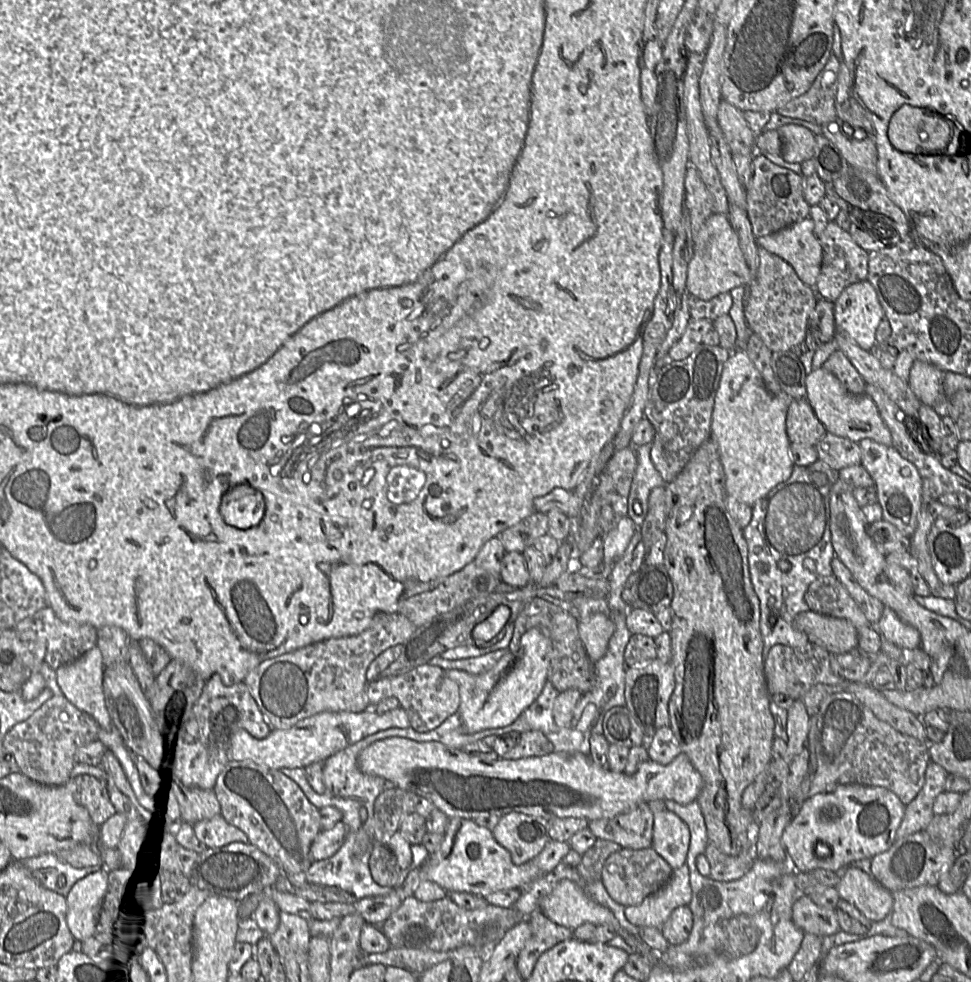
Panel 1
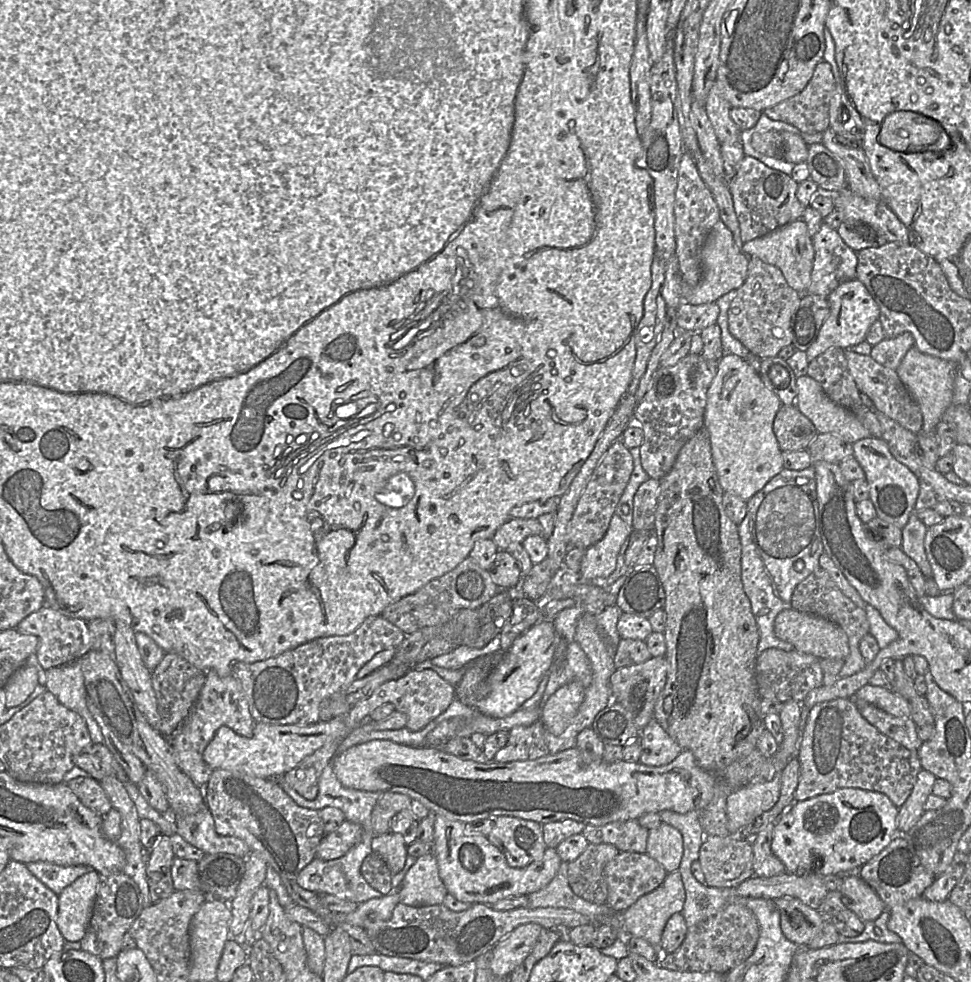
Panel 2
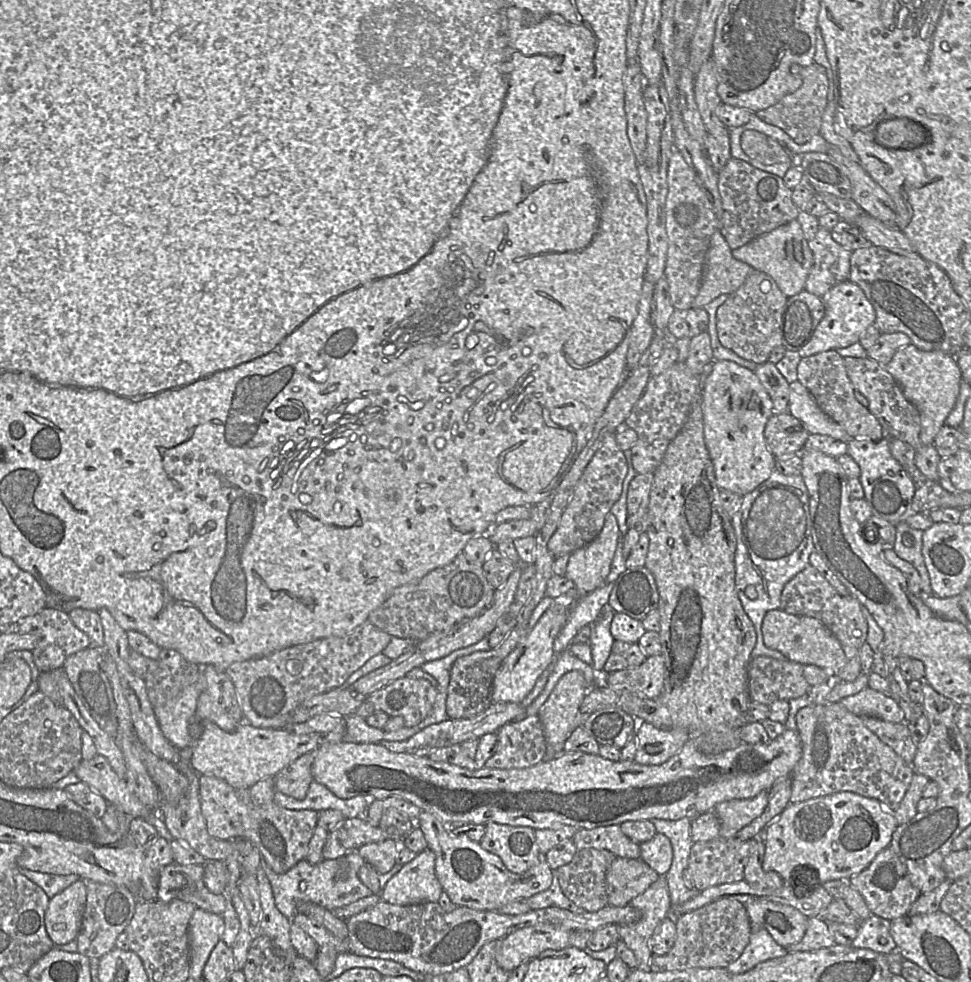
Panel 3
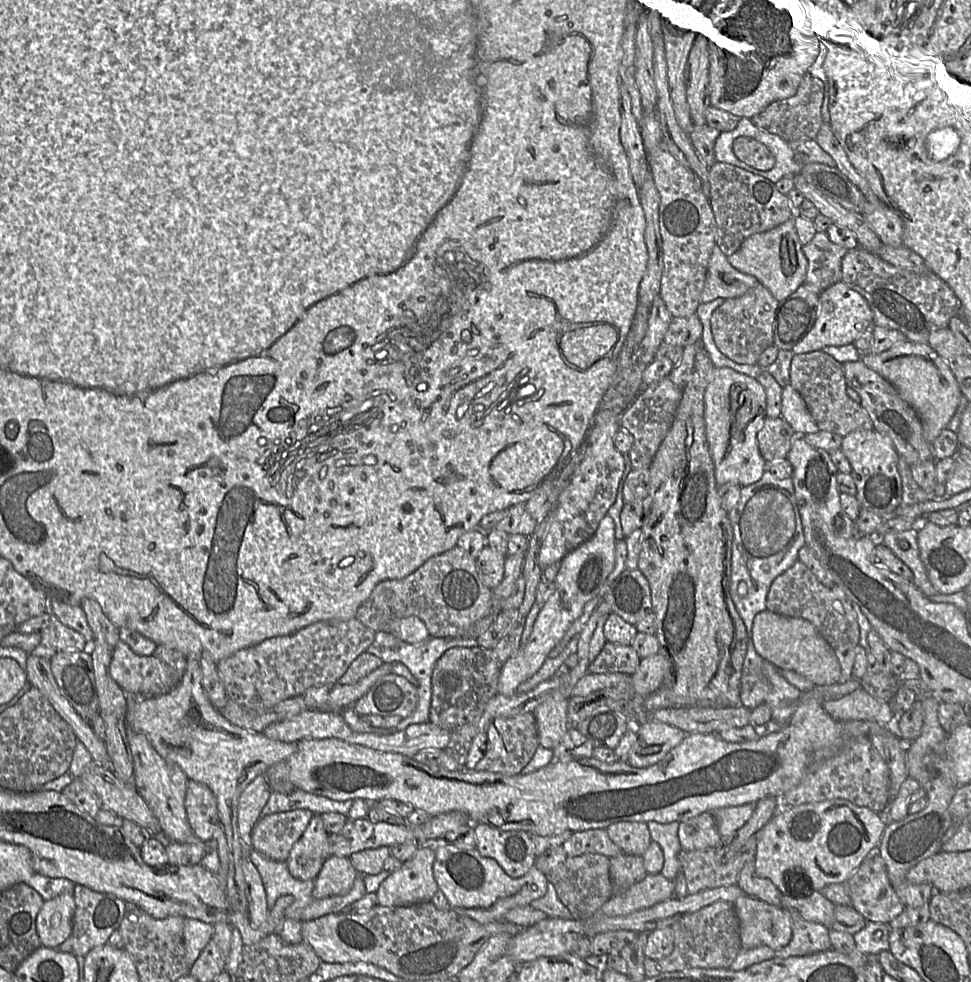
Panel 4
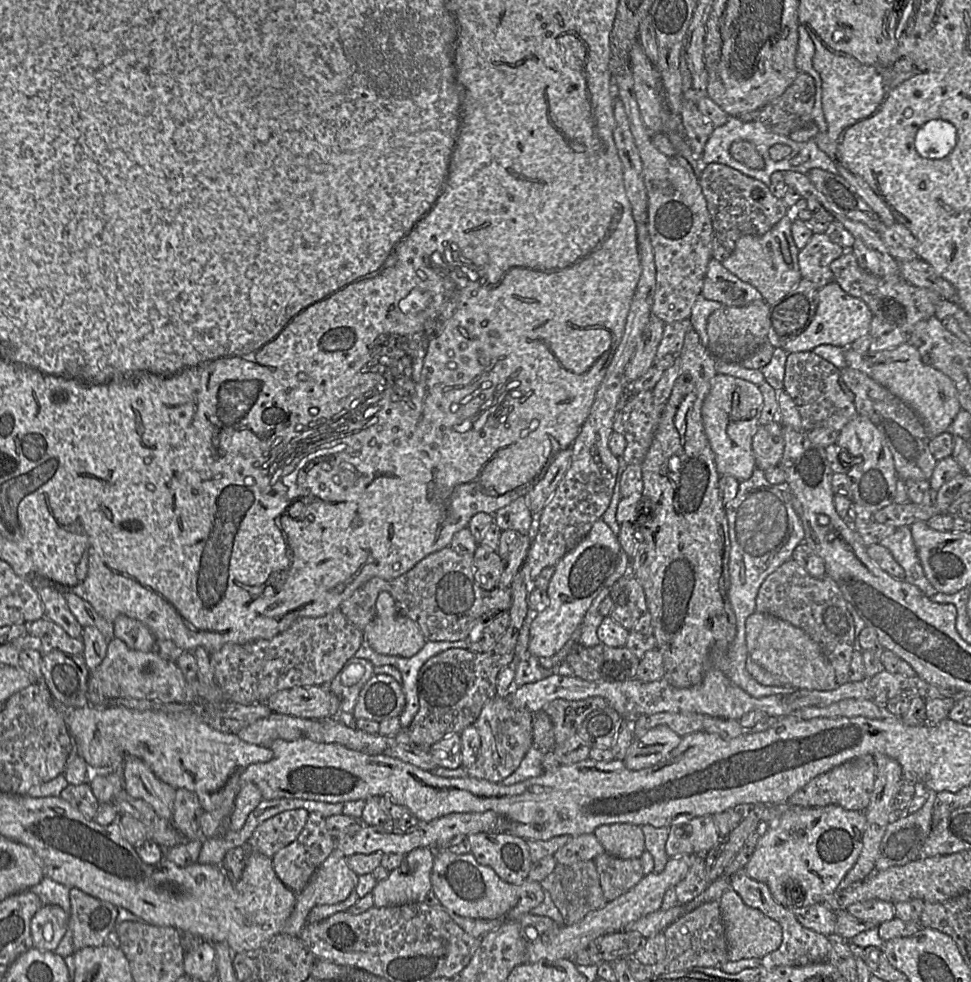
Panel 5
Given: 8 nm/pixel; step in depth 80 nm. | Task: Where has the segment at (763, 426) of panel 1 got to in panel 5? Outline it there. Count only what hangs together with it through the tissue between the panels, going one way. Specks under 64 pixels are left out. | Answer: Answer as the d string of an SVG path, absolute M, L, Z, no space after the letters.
M717 373L702 405L702 421L720 477L733 476L739 482L748 480L756 467L752 440L759 428L763 395L759 386L732 376Z

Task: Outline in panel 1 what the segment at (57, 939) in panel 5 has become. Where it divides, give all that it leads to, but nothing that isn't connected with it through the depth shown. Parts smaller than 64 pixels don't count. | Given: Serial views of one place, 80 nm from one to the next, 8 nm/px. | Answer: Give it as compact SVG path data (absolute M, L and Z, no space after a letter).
M99 869L76 881L65 896L66 922L75 940L84 941L97 925L108 885L108 871Z

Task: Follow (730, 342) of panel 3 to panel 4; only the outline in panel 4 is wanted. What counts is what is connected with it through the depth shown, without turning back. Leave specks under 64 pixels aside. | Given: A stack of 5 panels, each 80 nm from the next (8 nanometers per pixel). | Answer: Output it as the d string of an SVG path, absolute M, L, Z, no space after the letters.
M761 283L745 294L728 298L711 316L711 331L719 351L739 364L757 365L762 352L773 346L773 326L779 301Z

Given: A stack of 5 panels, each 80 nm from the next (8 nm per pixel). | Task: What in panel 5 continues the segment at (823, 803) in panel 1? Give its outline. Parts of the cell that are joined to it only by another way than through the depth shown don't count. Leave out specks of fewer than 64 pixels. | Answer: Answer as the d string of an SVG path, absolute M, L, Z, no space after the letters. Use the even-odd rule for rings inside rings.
M838 805L792 807L776 822L764 827L743 869L751 879L765 883L774 900L782 906L824 903L858 859L864 828L863 811L846 810ZM790 886L798 889L794 895L802 894L801 901L788 896L792 891Z

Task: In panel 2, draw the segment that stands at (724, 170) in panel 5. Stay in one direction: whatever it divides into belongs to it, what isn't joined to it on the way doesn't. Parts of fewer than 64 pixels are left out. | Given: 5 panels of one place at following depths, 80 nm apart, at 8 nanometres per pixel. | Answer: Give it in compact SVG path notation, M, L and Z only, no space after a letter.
M745 156L737 165L734 175L727 180L727 186L733 198L733 206L739 222L740 244L762 237L788 223L801 219L806 208L796 197L799 183L790 175L770 168L758 159L749 156Z

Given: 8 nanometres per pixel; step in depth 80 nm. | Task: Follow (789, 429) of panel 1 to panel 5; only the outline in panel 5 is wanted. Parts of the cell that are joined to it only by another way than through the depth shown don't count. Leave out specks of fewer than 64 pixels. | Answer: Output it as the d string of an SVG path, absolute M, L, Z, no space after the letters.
M779 421L759 426L752 440L757 469L766 472L778 466L784 445L783 425Z

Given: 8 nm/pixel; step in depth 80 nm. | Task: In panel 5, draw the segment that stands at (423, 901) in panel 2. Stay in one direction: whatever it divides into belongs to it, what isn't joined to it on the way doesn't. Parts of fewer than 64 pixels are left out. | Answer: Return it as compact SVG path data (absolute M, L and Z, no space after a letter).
M418 848L406 854L401 864L374 887L374 907L422 902L432 891L431 873L435 855L431 848Z

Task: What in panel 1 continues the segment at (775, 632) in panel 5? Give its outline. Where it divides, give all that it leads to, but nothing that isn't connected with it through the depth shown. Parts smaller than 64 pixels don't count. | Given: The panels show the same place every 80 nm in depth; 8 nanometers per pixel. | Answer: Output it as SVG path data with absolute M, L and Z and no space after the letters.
M809 610L797 614L793 625L807 635L810 643L825 648L832 655L857 648L859 634L849 620Z

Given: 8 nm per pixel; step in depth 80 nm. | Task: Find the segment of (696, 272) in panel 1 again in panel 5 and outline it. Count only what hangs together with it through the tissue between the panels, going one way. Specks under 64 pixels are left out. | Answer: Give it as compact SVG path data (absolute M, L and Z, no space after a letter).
M714 258L708 263L701 294L706 300L733 307L742 307L762 300L755 287L741 281Z

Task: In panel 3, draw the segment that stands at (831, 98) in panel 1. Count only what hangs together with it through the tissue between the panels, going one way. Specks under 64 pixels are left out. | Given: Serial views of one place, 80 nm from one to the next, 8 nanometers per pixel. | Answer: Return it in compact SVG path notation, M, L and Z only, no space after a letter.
M813 63L801 69L800 73L803 83L799 89L784 96L773 106L755 113L765 123L782 129L796 144L807 142L819 134L829 93L829 78L825 67Z

